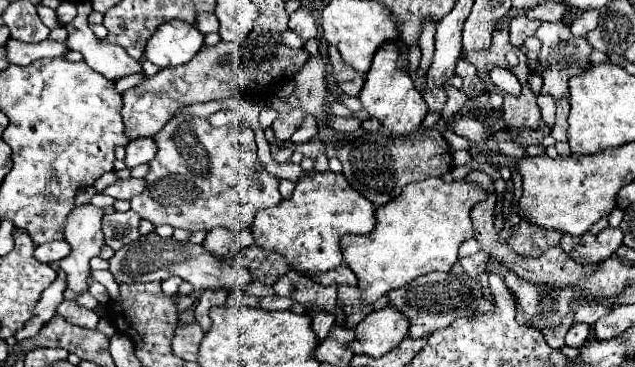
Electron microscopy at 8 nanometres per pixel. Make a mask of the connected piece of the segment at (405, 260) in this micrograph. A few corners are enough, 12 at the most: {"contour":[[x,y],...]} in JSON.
{"contour":[[463,180],[407,184],[345,234],[363,304],[449,272],[487,192]]}

